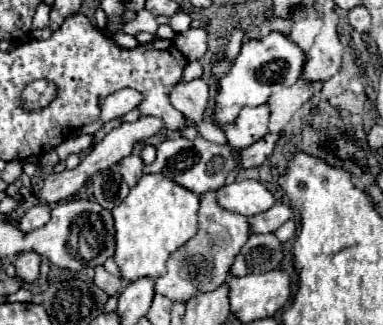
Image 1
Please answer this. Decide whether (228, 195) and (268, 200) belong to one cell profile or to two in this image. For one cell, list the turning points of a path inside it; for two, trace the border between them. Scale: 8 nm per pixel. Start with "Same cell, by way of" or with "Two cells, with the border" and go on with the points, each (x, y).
Same cell, by way of (248, 200)

